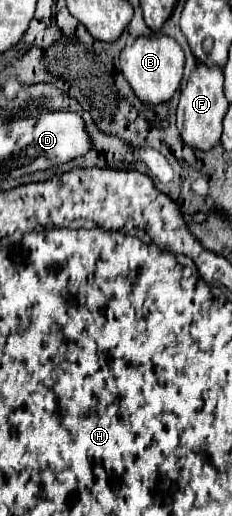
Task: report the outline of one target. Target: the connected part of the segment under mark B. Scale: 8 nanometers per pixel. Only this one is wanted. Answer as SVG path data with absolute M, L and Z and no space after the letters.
M136 37L120 53L120 69L124 79L144 103L156 105L168 101L180 87L184 73L184 51L172 37Z

